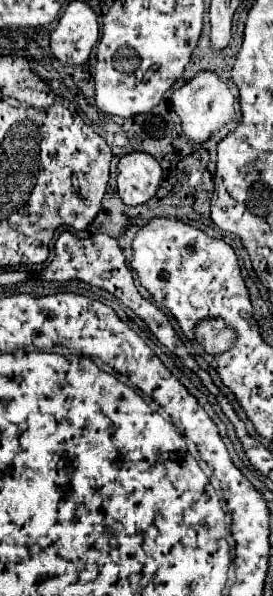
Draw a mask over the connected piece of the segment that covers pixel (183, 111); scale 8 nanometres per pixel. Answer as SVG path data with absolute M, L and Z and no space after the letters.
M200 71L186 85L176 89L170 101L172 101L172 109L182 119L182 129L186 137L196 143L206 141L214 131L218 131L234 115L234 95L230 93L230 87L214 71Z

